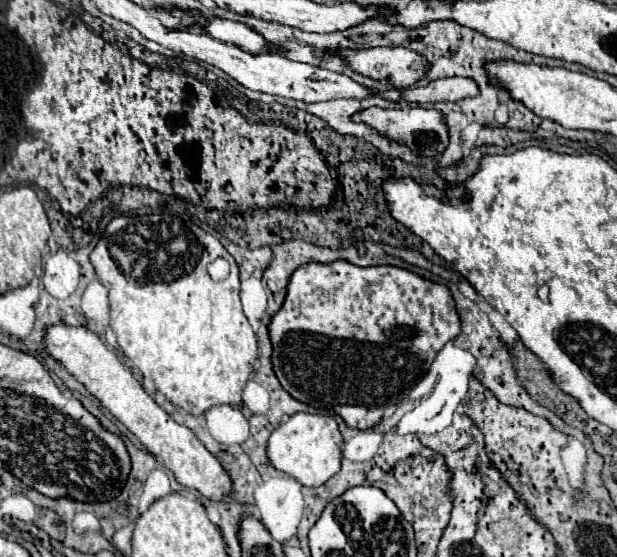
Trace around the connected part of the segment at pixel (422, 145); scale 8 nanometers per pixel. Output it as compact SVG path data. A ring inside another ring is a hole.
M371 106L365 110L359 110L351 116L351 122L363 122L369 128L377 130L381 136L385 136L391 142L397 142L399 146L409 146L413 156L427 156L433 158L435 154L443 154L449 146L449 126L443 116L443 112L435 108L423 108L423 106L411 106L411 108L379 108Z

